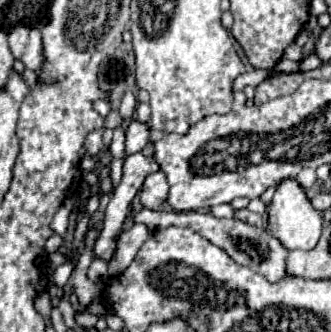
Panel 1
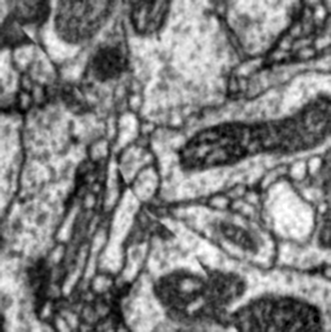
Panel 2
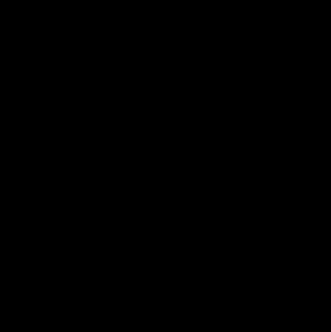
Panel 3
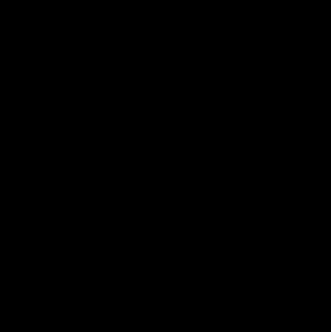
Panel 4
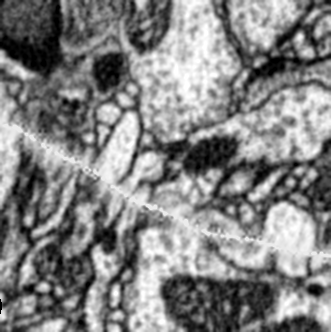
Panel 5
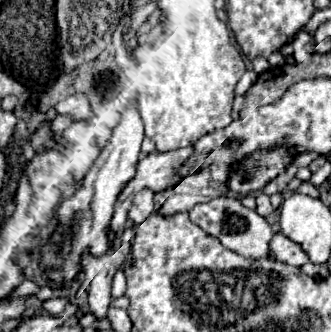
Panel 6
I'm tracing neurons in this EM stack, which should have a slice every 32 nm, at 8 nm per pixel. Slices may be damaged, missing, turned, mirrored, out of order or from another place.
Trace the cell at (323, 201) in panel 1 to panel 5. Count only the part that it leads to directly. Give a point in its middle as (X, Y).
(301, 198)

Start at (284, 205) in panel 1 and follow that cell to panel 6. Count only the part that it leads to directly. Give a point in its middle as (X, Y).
(303, 220)

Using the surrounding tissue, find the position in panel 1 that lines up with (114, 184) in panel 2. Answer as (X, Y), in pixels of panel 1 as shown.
(107, 175)

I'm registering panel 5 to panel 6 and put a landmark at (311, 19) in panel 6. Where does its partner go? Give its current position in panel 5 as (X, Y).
(309, 13)

